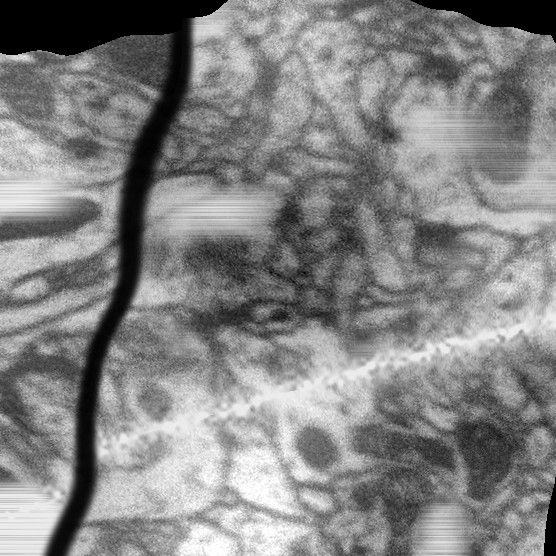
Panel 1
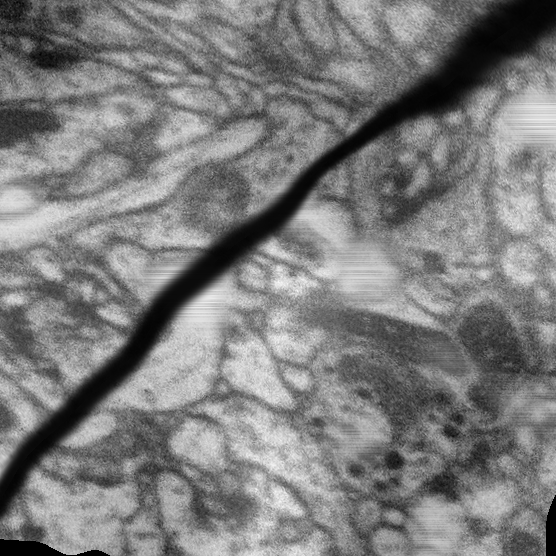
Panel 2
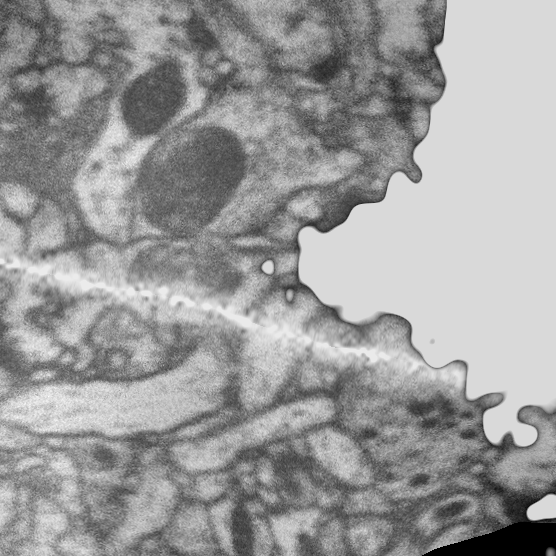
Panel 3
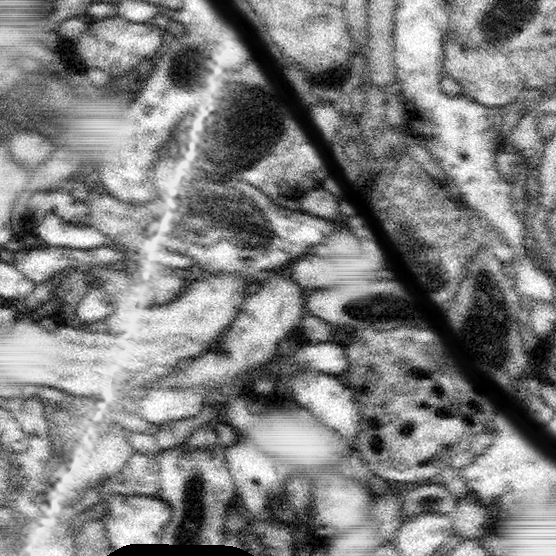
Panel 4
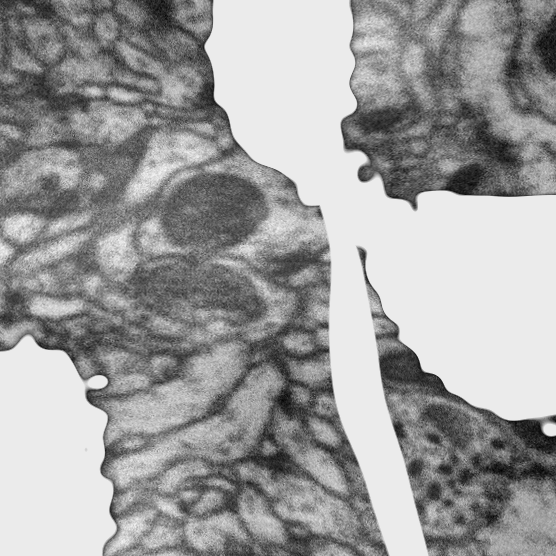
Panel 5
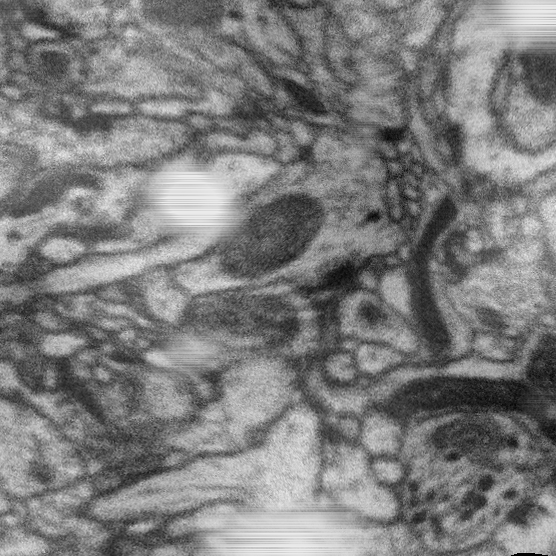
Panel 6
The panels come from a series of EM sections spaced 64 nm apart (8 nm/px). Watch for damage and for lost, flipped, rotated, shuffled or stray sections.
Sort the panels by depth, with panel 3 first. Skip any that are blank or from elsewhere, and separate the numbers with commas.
3, 4, 5, 6, 2, 1

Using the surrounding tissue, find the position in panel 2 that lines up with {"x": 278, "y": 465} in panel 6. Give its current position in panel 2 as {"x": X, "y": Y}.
{"x": 179, "y": 362}

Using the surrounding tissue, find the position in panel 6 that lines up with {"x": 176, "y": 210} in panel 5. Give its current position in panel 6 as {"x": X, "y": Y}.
{"x": 233, "y": 245}

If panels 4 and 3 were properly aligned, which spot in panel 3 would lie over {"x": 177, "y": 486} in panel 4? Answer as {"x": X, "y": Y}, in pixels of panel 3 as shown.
{"x": 226, "y": 540}

